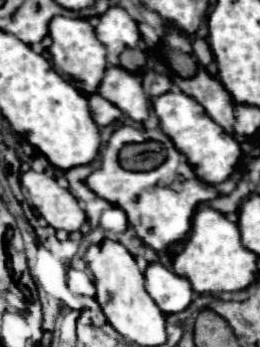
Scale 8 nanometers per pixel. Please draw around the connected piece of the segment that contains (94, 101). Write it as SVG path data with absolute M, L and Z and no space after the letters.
M92 94L88 102L90 102L90 112L94 116L94 122L100 128L114 124L122 116L122 112L116 106L110 106L110 102L106 102L106 98L102 98L100 94Z

